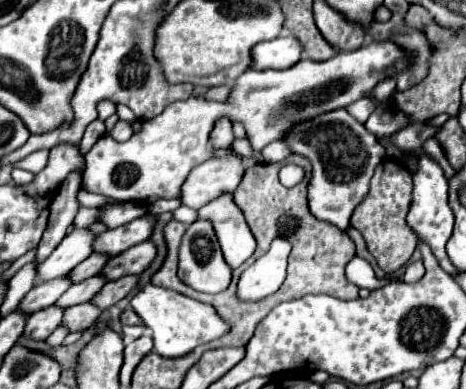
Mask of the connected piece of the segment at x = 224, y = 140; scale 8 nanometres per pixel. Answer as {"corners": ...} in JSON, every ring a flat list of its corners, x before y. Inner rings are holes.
{"corners":[[218,118,218,122,214,124,214,130,210,132,210,144,220,150,220,148,228,148,234,140,234,134,232,134,232,126,230,126,230,120,228,118]]}

